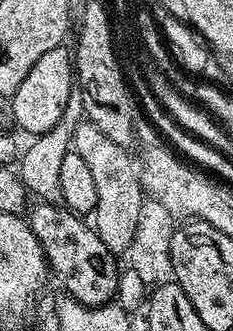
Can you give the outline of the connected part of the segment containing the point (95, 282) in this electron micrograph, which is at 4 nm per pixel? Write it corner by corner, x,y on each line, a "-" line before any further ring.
36,201
30,207
27,221
32,231
35,232
40,246
44,250
46,265
56,280
63,286
66,295
83,303
84,306
108,305
117,293
117,284
120,278
119,262
116,255
110,252
99,239
97,231
93,229
80,215
71,213
64,206
52,205
50,202

